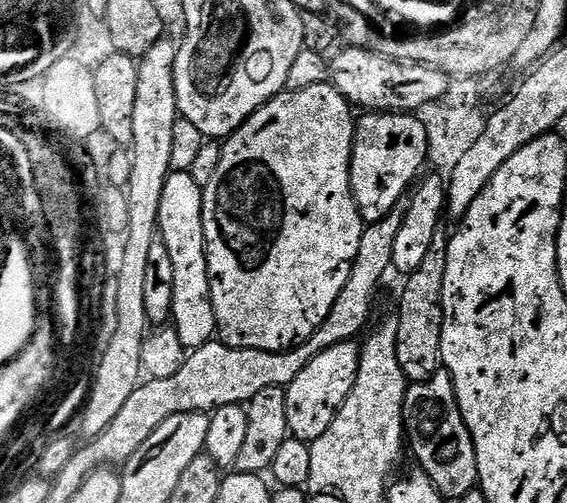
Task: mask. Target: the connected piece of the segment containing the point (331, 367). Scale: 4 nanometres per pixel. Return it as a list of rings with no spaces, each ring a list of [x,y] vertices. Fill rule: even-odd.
[[[356,341],[335,343],[330,349],[322,349],[294,381],[284,388],[286,397],[286,425],[288,434],[293,439],[312,444],[330,429],[338,409],[350,397],[350,389],[354,389],[354,381],[358,381],[358,365],[360,364],[361,344]]]

